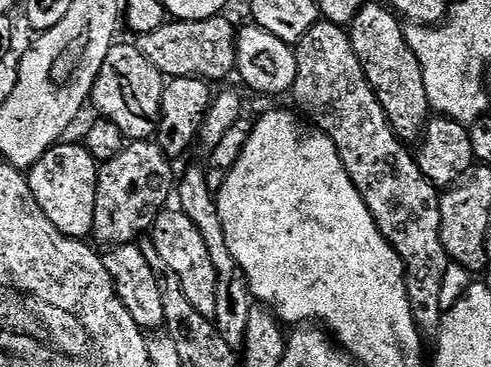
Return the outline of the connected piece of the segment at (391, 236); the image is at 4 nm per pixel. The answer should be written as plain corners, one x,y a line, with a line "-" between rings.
319,19
318,23
312,26
312,30
308,30
308,34
304,34
304,38
299,40
296,45
294,54
296,62
296,82
292,89
292,97
298,103
297,111
309,123
313,124
319,132
323,132
326,137
330,139
336,146
340,162
344,162
344,170
348,170
348,178
352,178
352,182
356,186
356,190
360,190
360,194
364,198
364,202
368,206
368,210
372,214
372,218
376,222
376,226
384,234
386,241
396,250
396,254
400,256
406,272
406,286
408,288
408,298
412,306
412,314
416,318
418,327
422,329
423,333
434,334
437,333
438,327
442,325
443,309
440,306
440,282
444,278
444,270
448,263
448,257
444,246
442,245
442,219
440,218
440,206
442,201
440,199
439,189
430,181
430,179
422,173
418,165
415,153
409,152
407,145
399,140
398,136
392,130
392,126
388,122
388,118
384,114
384,110
380,106
380,102
376,98
376,94
372,90
372,86
368,82
368,78
364,74
364,70
360,66
360,58
356,58
356,50
352,50
352,42
350,41
350,33
343,25
333,24
324,19

